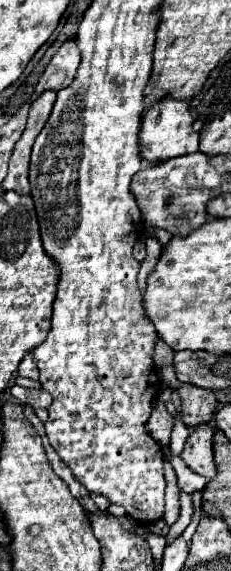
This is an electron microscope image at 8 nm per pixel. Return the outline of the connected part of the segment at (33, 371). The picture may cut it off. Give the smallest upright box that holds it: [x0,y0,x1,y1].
[19,353,39,381]

